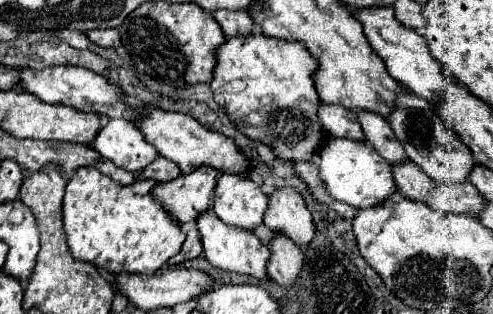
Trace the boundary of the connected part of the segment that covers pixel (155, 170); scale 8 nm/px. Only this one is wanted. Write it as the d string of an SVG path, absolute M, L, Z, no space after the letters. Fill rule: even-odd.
M158 156L156 162L150 164L148 168L144 168L144 172L142 172L142 178L152 178L158 182L170 182L178 176L180 176L180 168L174 162L166 160L164 156Z

